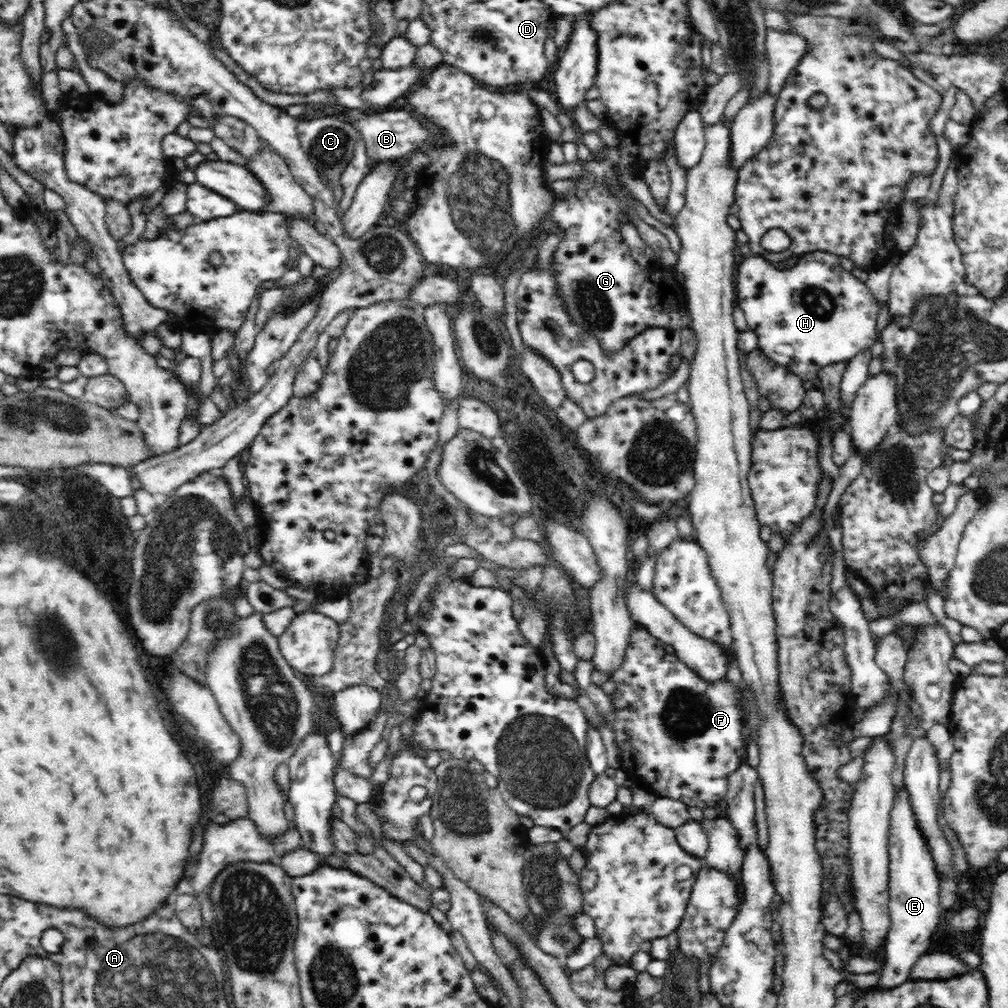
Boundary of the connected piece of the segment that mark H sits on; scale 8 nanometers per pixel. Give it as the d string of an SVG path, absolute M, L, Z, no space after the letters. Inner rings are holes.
M809 251L806 258L792 268L778 270L770 260L761 255L744 258L738 266L738 278L735 282L738 290L738 306L746 314L748 329L757 335L759 348L777 365L810 382L812 390L818 390L816 380L828 366L848 363L858 352L871 347L876 340L876 318L879 304L870 293L870 289L856 280L850 272L842 270L840 260L828 251Z

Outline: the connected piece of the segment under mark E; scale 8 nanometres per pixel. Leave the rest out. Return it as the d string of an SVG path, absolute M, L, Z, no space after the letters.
M905 785L895 792L894 809L891 811L890 842L889 842L889 882L888 882L888 908L890 913L890 932L888 932L886 948L883 955L886 960L883 962L882 974L876 985L890 990L900 986L901 983L910 980L908 974L911 972L915 962L928 952L932 944L932 936L938 934L938 924L940 924L940 885L937 866L934 865L932 854L929 851L928 842L924 833L918 828L916 818L913 815L912 806L909 805L909 795L905 790Z

